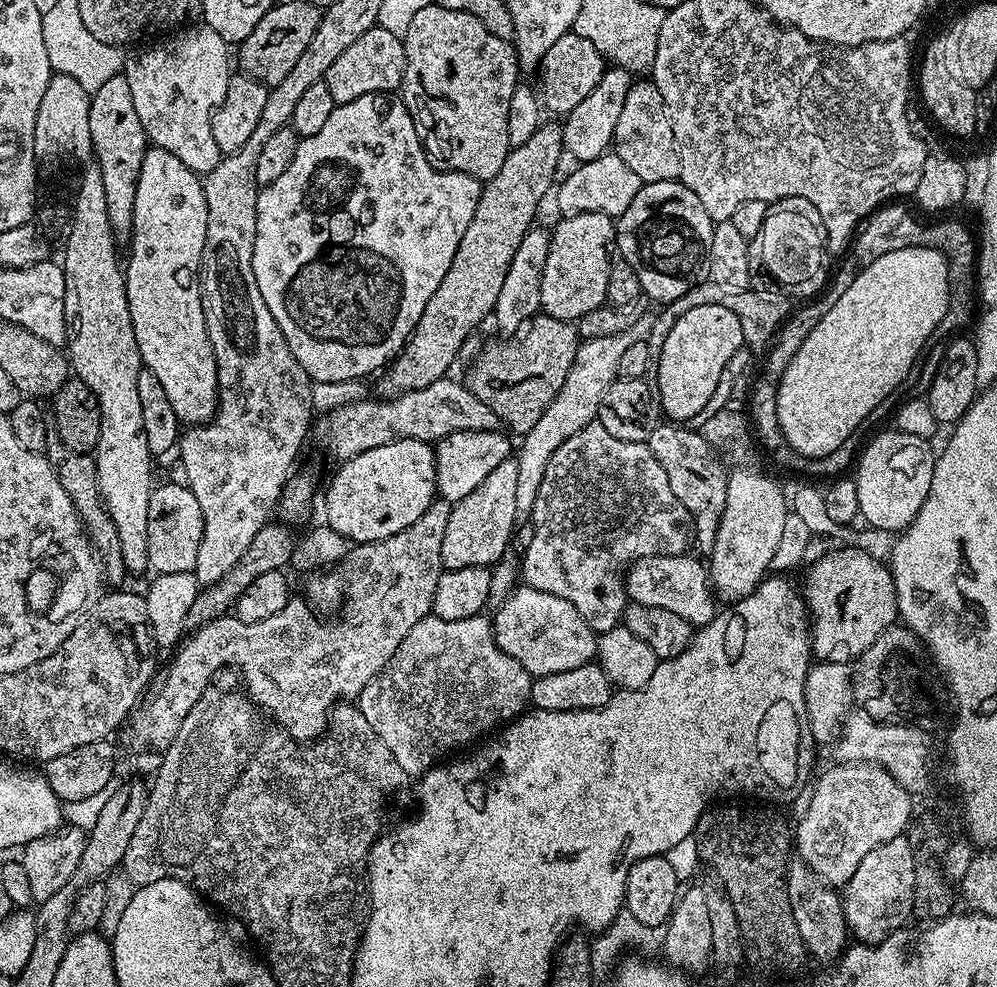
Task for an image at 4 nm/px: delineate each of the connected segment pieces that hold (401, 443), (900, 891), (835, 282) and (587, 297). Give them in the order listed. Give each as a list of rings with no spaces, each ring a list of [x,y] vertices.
[[[395,440],[386,446],[374,446],[374,450],[366,450],[354,458],[343,461],[339,467],[340,473],[333,478],[332,485],[329,486],[328,493],[324,496],[324,512],[328,515],[326,524],[344,536],[345,539],[356,544],[369,544],[371,540],[385,540],[398,534],[398,530],[406,530],[406,526],[414,526],[414,522],[418,522],[418,518],[422,518],[422,514],[426,514],[426,510],[438,496],[436,490],[436,454],[433,445],[427,440]]]
[[[907,835],[890,838],[890,842],[882,842],[882,846],[870,850],[858,870],[854,870],[854,878],[842,888],[849,933],[859,943],[881,944],[889,934],[905,927],[913,919],[915,877],[916,859]]]
[[[889,202],[876,209],[867,220],[863,221],[862,227],[857,231],[850,247],[847,249],[844,261],[840,264],[840,269],[835,269],[834,275],[829,279],[826,287],[808,304],[805,308],[800,308],[791,313],[788,319],[780,325],[780,331],[776,333],[770,347],[767,349],[768,357],[764,360],[764,373],[760,376],[760,381],[756,384],[756,389],[752,392],[752,404],[756,407],[756,412],[760,416],[771,417],[776,410],[776,385],[782,382],[782,374],[786,374],[786,366],[790,366],[790,358],[798,354],[798,349],[802,347],[802,342],[806,342],[806,334],[822,322],[822,317],[842,294],[854,282],[854,278],[874,258],[882,258],[890,250],[902,250],[903,248],[938,248],[943,252],[948,260],[950,269],[950,279],[952,282],[952,302],[945,316],[943,327],[949,328],[952,334],[959,333],[964,327],[971,325],[974,320],[972,311],[978,305],[978,285],[976,283],[976,262],[978,259],[978,240],[972,232],[960,220],[944,220],[941,224],[923,224],[916,220],[916,216],[907,208],[904,202]]]
[[[583,212],[560,218],[550,235],[550,250],[546,254],[546,266],[542,270],[540,307],[545,316],[577,322],[607,301],[616,226],[611,216]]]

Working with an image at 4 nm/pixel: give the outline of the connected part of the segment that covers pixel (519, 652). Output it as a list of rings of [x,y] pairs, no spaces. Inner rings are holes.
[[[520,586],[495,611],[490,631],[496,638],[496,645],[534,678],[574,670],[574,666],[590,664],[597,659],[597,633],[593,632],[586,618],[582,618],[566,598],[558,598],[558,594]]]

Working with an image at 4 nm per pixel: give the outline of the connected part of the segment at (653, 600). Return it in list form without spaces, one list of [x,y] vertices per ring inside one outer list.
[[[692,554],[643,556],[627,569],[626,587],[631,603],[662,606],[662,610],[671,610],[678,614],[678,618],[686,618],[693,626],[709,624],[718,611],[718,600],[712,591],[705,561],[695,560]]]

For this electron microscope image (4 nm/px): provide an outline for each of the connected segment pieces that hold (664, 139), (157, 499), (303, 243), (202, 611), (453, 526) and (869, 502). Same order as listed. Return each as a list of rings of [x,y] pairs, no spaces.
[[[637,79],[626,94],[626,103],[622,105],[622,115],[618,126],[614,126],[614,154],[638,174],[641,184],[666,182],[677,179],[680,175],[680,155],[676,149],[676,139],[672,123],[668,117],[668,107],[664,104],[658,86],[651,79]]]
[[[187,483],[164,484],[153,487],[148,511],[148,567],[156,574],[182,574],[195,569],[198,562],[198,546],[202,542],[202,509],[198,506],[198,498],[190,491]]]
[[[362,94],[362,98],[354,98],[354,102],[338,104],[330,114],[326,126],[322,126],[318,134],[305,136],[297,143],[294,162],[290,162],[290,166],[286,166],[286,171],[274,178],[274,182],[259,189],[256,197],[256,241],[252,261],[254,282],[258,282],[262,302],[270,306],[270,314],[274,314],[274,322],[278,322],[294,358],[298,358],[302,370],[306,370],[313,382],[344,384],[348,380],[360,380],[371,372],[379,373],[400,355],[401,348],[418,326],[418,318],[422,318],[422,310],[426,310],[426,302],[430,302],[434,290],[438,290],[442,278],[446,278],[450,262],[454,262],[458,242],[462,242],[462,234],[466,234],[466,226],[470,226],[470,218],[474,218],[474,209],[478,207],[481,187],[481,181],[470,174],[441,170],[428,159],[414,130],[410,110],[406,110],[403,100],[396,94]]]
[[[272,520],[264,524],[262,530],[250,542],[249,549],[234,564],[234,569],[230,570],[226,578],[203,587],[195,596],[194,603],[190,606],[187,629],[192,632],[196,631],[202,625],[227,615],[237,598],[241,596],[242,591],[246,590],[246,586],[250,586],[259,575],[285,569],[291,563],[294,549],[297,546],[296,537],[294,538],[291,532],[293,531],[282,522]]]
[[[509,458],[498,462],[490,474],[486,474],[471,494],[466,494],[458,503],[452,505],[446,535],[442,537],[442,562],[445,569],[462,570],[462,566],[495,566],[505,559],[508,542],[516,528],[518,517],[518,462]]]
[[[899,430],[880,432],[859,453],[854,464],[858,512],[872,528],[880,532],[900,534],[922,510],[922,502],[930,494],[930,482],[934,482],[934,466],[937,453],[932,444],[921,436]]]

